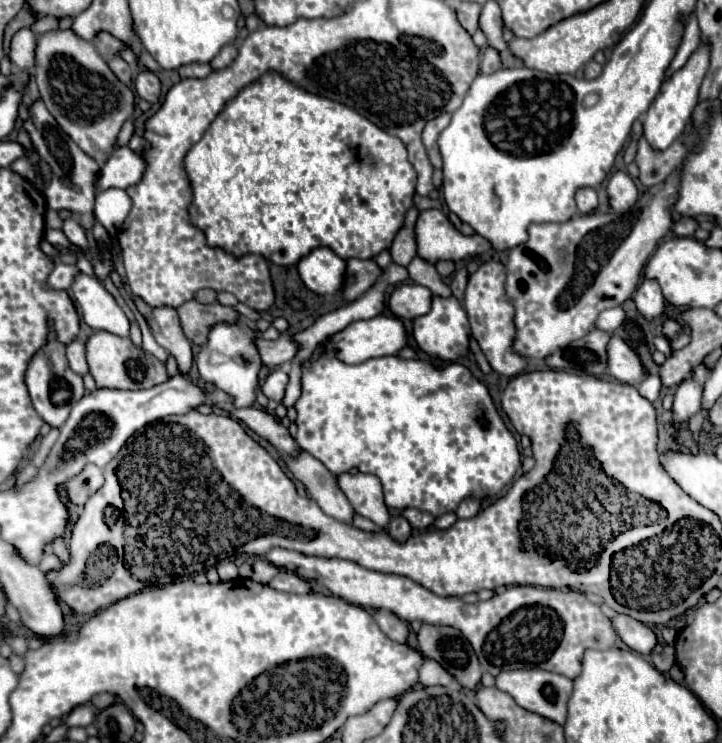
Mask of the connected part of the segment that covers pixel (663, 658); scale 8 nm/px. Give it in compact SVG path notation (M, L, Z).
M664 646L662 652L654 652L654 654L652 654L652 664L656 666L660 672L668 672L668 670L676 664L672 646Z

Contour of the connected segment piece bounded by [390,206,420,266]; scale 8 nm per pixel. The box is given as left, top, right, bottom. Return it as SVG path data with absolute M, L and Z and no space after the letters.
M412 206L406 213L406 222L398 236L394 238L394 244L390 248L392 260L400 266L408 266L410 260L416 256L416 240L414 240L414 222L418 218L420 210L418 206Z

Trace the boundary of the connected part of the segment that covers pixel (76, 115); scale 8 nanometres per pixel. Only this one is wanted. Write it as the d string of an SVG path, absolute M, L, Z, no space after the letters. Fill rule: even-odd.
M50 30L46 34L38 36L36 42L36 84L40 90L40 96L50 110L50 114L56 118L60 128L98 164L104 164L110 150L114 150L116 136L120 132L120 126L134 110L134 94L132 90L122 84L114 72L108 68L96 46L88 40L82 40L74 30Z

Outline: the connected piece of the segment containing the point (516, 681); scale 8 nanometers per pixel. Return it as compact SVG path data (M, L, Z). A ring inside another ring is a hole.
M540 668L510 670L510 672L500 672L496 676L496 688L500 688L502 692L508 692L520 708L564 726L564 722L566 722L566 704L572 696L572 680L570 678L554 674L554 672L540 670Z

